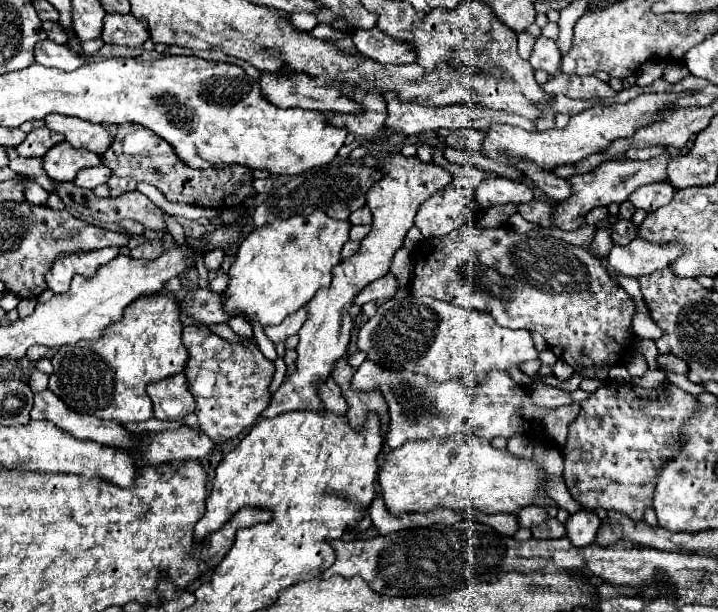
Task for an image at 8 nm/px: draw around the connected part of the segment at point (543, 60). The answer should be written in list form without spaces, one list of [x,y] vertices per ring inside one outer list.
[[[537,37],[531,59],[529,59],[533,69],[543,69],[549,75],[555,75],[561,67],[561,51],[557,47],[557,41],[547,39],[547,37]]]

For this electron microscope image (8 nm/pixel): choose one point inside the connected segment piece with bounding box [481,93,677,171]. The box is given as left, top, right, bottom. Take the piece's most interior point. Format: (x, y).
(591, 130)

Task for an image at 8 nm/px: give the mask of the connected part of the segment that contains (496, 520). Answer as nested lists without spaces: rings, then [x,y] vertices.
[[[477,513],[477,521],[497,529],[503,535],[513,535],[519,525],[517,525],[517,515],[509,515],[509,513],[497,513],[497,515],[487,515],[487,513]]]

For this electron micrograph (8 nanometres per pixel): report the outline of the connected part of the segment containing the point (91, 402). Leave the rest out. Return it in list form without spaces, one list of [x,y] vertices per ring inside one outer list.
[[[173,295],[139,297],[139,301],[133,301],[125,309],[119,323],[113,323],[103,331],[103,337],[95,341],[65,345],[55,353],[55,357],[51,359],[55,373],[49,377],[49,389],[77,413],[87,413],[99,419],[111,419],[121,423],[147,421],[153,417],[153,407],[149,395],[145,393],[145,387],[149,383],[157,383],[161,379],[183,373],[183,367],[187,363],[189,355],[181,343],[181,329],[183,325],[179,321],[179,305]]]

